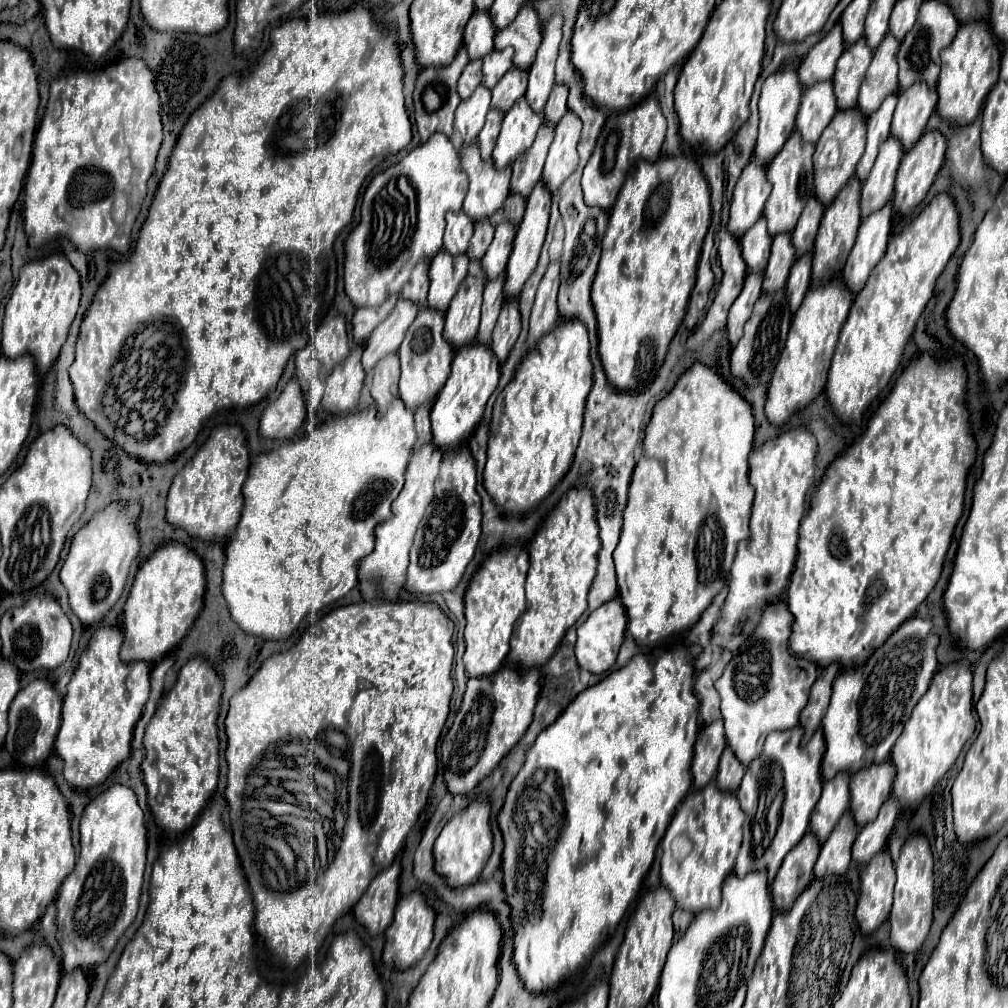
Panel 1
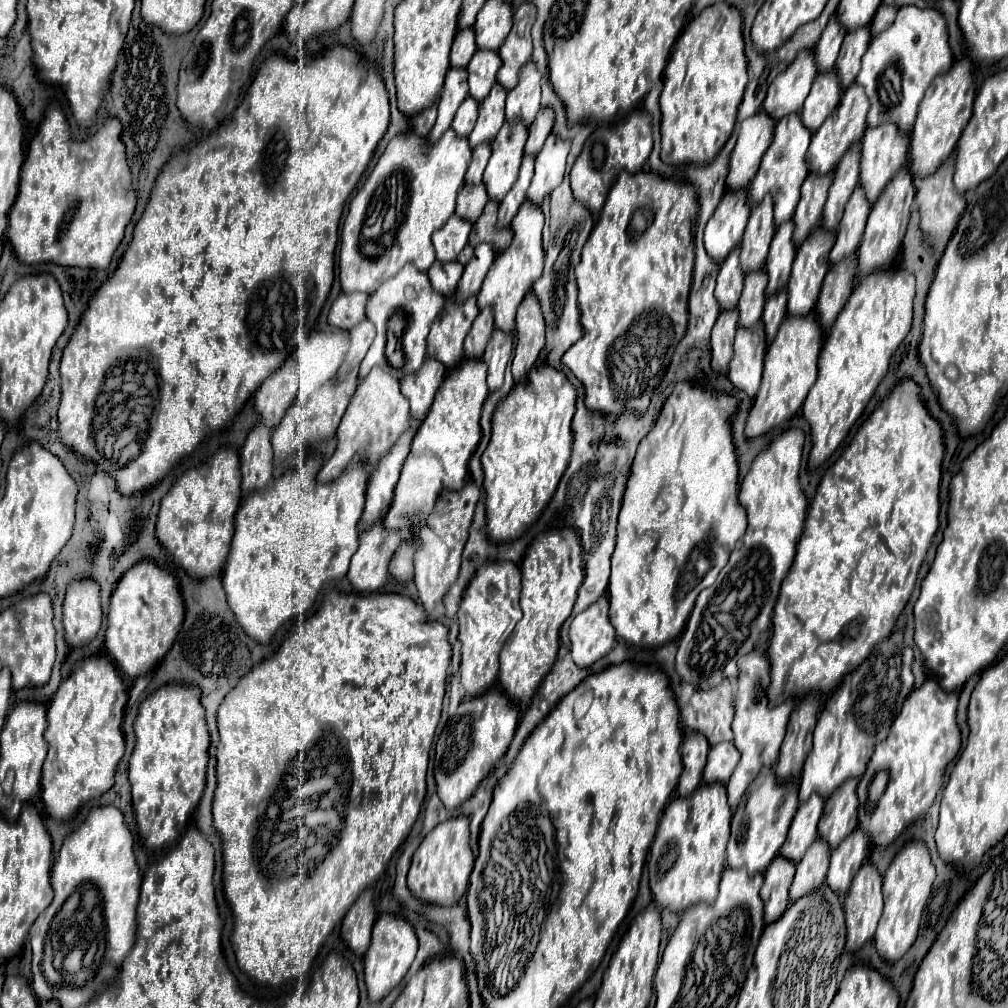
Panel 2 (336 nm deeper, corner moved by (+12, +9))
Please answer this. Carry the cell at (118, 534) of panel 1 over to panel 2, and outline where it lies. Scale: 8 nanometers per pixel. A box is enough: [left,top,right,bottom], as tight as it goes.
[63,580,101,648]

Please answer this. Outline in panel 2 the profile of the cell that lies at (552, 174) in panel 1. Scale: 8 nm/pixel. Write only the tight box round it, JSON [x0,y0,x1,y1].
[527,134,571,204]

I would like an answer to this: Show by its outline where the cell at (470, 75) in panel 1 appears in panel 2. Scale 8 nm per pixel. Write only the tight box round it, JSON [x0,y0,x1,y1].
[427,68,469,144]

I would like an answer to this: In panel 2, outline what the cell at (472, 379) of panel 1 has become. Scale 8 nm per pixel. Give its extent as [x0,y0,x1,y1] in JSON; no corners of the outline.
[383,360,487,584]

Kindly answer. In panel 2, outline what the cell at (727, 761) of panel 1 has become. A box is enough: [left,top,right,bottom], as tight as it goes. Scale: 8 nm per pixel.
[703,742,739,784]

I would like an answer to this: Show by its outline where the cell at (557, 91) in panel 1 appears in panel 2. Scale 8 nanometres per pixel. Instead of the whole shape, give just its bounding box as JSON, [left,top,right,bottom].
[525,108,553,156]

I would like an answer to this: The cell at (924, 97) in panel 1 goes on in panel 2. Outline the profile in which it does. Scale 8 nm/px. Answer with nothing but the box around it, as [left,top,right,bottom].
[859,122,909,204]

